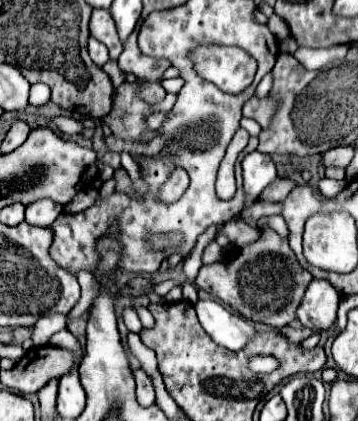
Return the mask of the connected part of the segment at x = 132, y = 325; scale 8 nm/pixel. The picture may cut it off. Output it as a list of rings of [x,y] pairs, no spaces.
[[[125,308],[123,310],[123,322],[125,322],[125,326],[131,330],[131,332],[141,332],[141,320],[139,320],[139,316],[137,316],[137,312],[133,310],[133,308]]]

